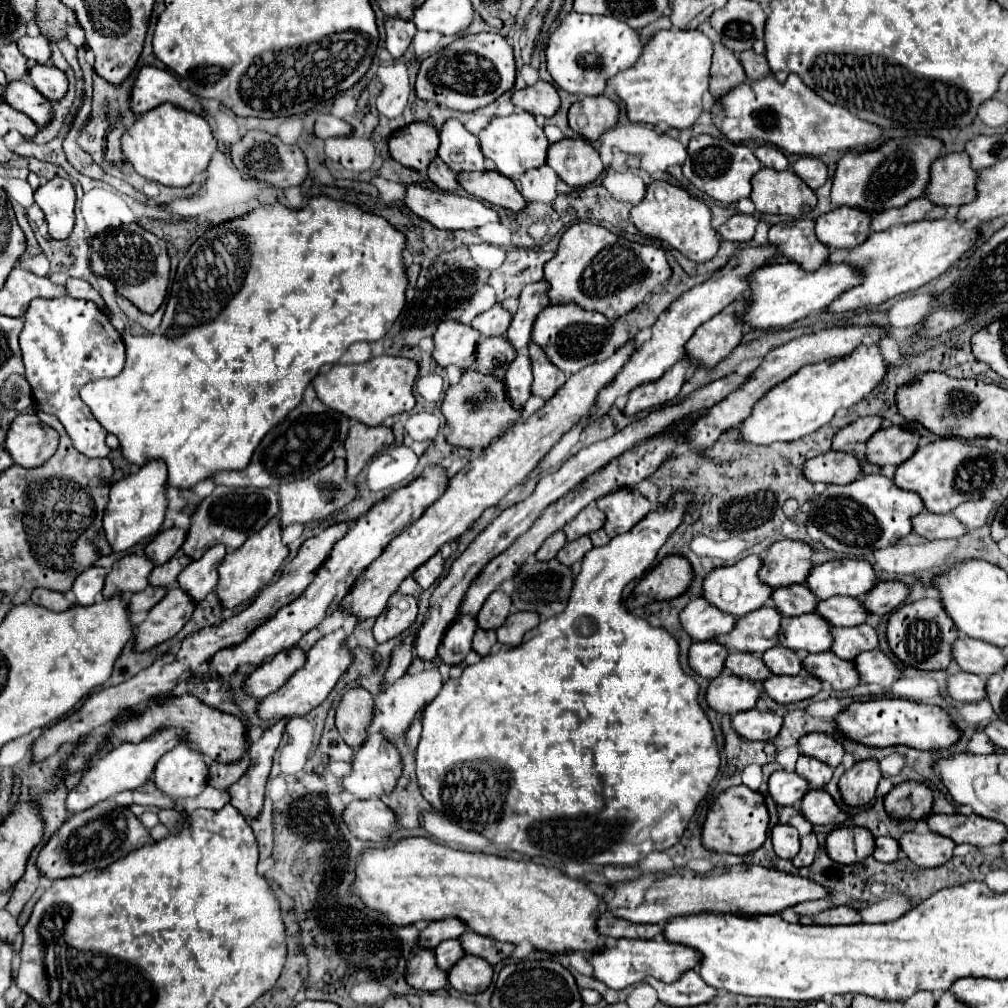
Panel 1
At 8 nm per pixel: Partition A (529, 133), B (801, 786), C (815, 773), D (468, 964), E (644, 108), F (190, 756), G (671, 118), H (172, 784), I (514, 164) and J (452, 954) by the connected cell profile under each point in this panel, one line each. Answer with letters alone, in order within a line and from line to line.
A I
B
C
D
E G
F H
J

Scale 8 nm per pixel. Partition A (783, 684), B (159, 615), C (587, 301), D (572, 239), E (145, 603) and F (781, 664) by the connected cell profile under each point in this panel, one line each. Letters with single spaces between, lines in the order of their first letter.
A
B
C D
E
F

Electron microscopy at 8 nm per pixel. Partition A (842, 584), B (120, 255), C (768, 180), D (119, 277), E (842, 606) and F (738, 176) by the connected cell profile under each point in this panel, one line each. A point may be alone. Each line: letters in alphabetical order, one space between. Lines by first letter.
A
B D
C
E
F

